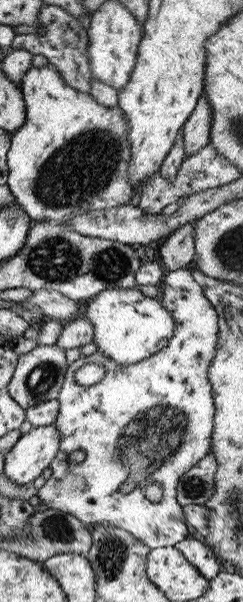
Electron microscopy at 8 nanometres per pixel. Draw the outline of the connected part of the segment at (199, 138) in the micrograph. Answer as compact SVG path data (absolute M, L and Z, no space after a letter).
M200 96L193 112L180 131L181 139L183 139L183 151L185 151L184 157L207 145L209 126L211 126L211 109L209 109L205 96Z

